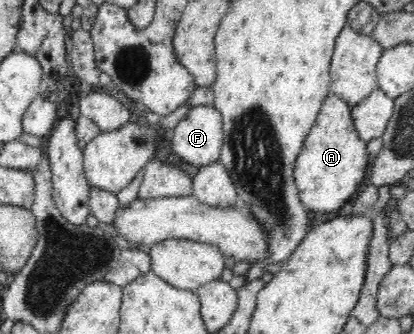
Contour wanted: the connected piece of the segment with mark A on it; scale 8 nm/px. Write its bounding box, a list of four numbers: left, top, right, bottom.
[293,93,369,216]

